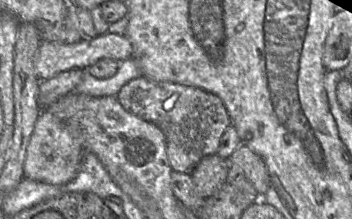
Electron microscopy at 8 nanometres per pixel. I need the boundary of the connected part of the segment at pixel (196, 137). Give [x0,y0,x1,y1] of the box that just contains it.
[116,76,232,174]

